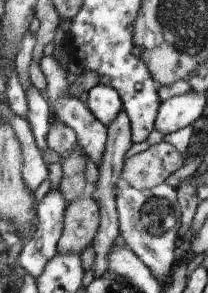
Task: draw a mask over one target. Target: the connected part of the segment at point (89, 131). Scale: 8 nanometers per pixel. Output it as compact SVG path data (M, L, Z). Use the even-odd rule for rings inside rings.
M58 50L53 55L44 56L40 61L40 67L47 77L45 92L52 108L52 114L75 130L79 145L83 148L83 151L90 160L99 168L108 143L108 126L92 113L86 101L81 102L81 98L71 94L69 72L59 63Z

